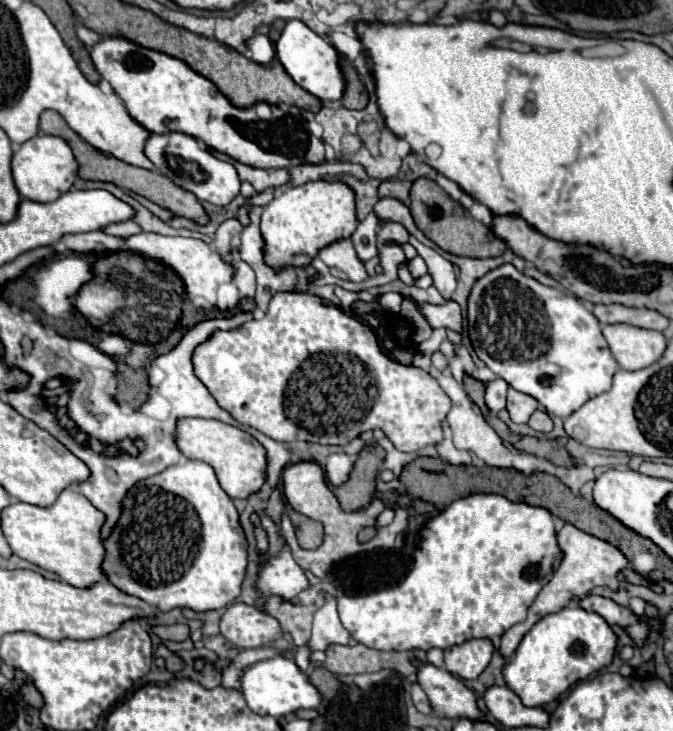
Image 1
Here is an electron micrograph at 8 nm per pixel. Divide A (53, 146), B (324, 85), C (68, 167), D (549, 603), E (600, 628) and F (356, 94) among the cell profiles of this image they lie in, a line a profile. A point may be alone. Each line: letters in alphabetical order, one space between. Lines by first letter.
A C
B
D
E
F

